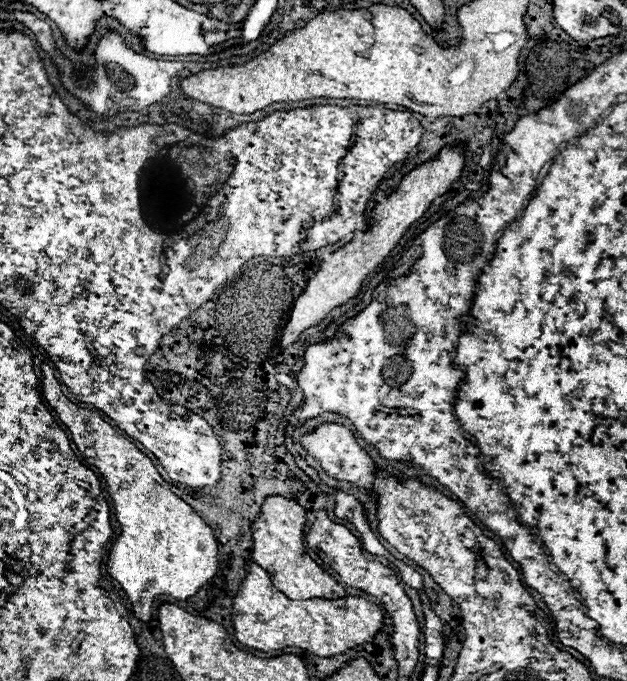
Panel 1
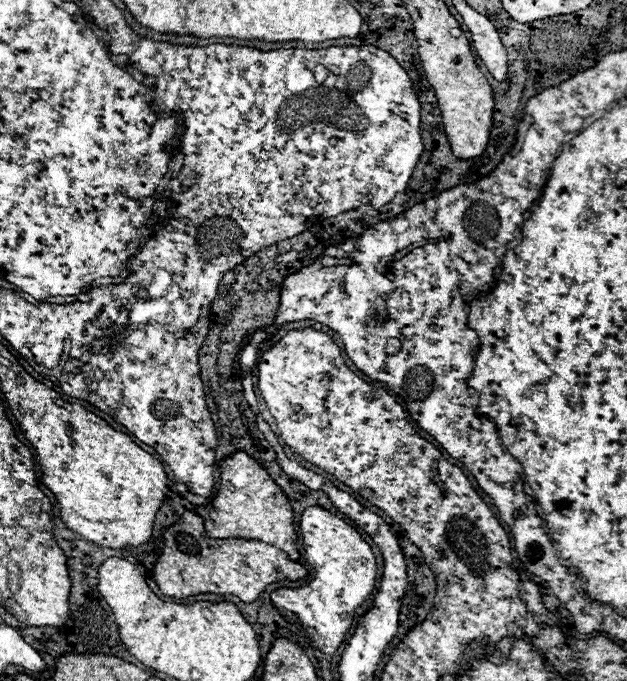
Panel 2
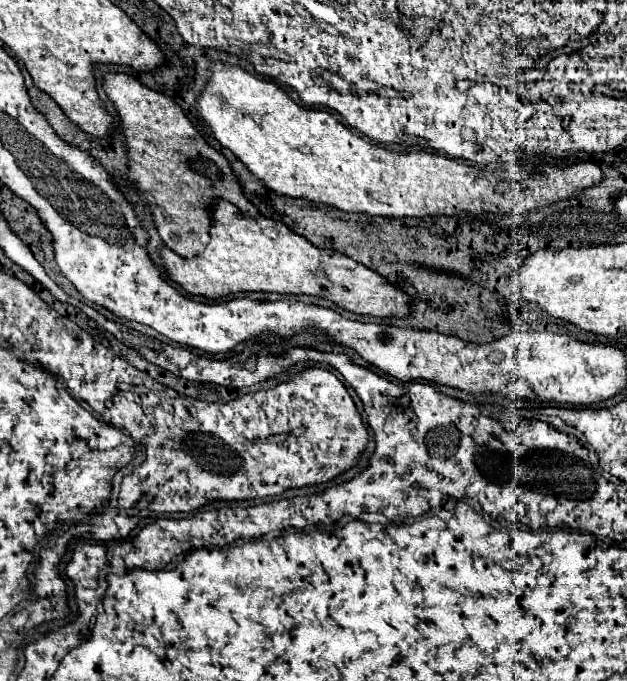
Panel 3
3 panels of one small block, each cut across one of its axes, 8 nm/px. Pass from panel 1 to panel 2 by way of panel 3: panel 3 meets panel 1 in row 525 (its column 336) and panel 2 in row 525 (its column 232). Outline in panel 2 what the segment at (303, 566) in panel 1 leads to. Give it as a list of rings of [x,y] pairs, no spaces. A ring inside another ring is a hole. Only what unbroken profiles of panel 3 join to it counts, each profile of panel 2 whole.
[[[236,452],[220,462],[220,490],[208,506],[196,510],[204,518],[208,536],[212,538],[246,538],[260,540],[276,546],[288,554],[290,560],[298,560],[294,512],[284,492],[274,484],[268,472],[246,452]]]

